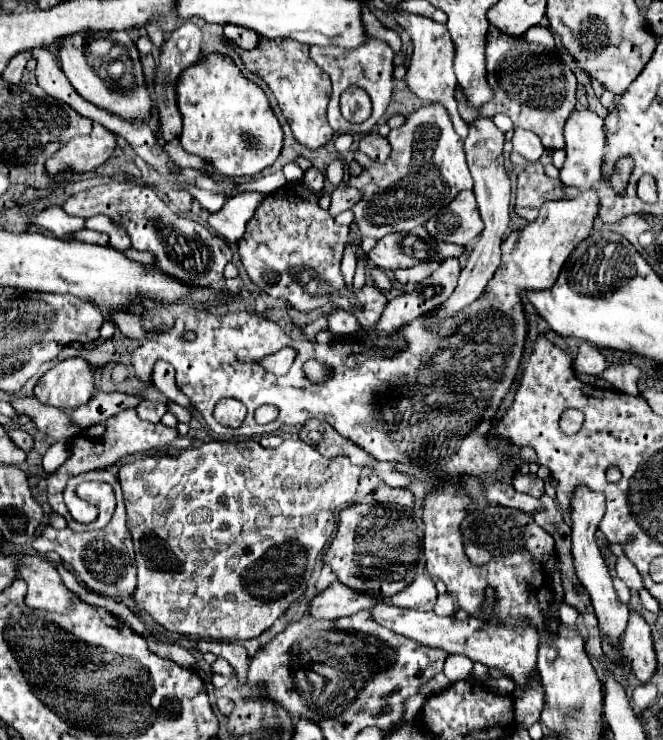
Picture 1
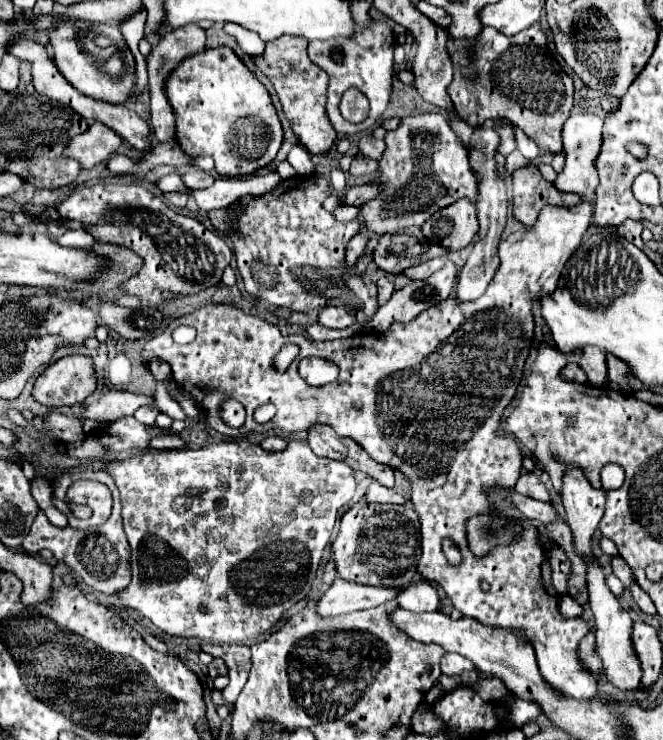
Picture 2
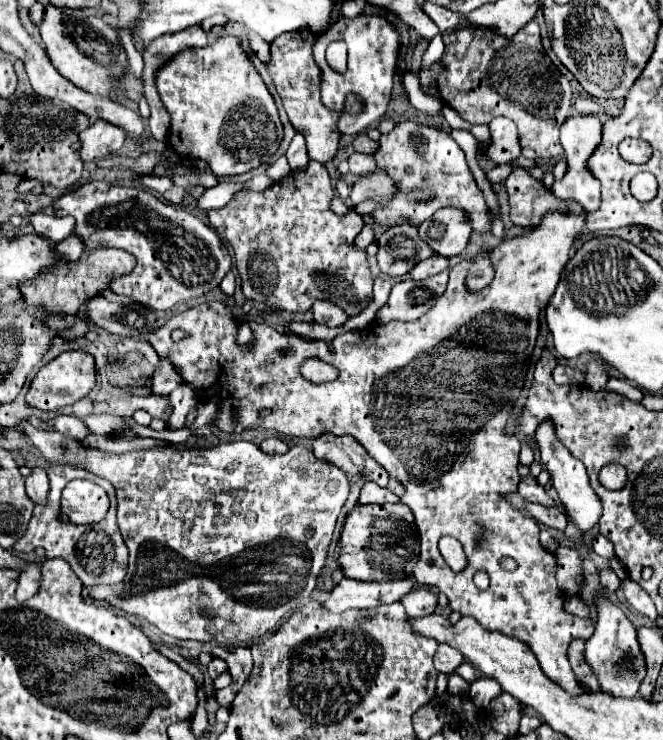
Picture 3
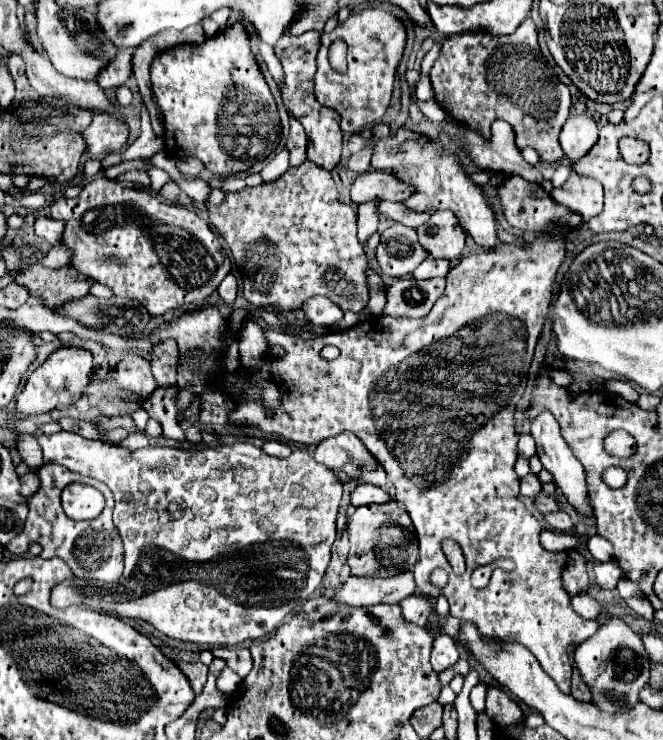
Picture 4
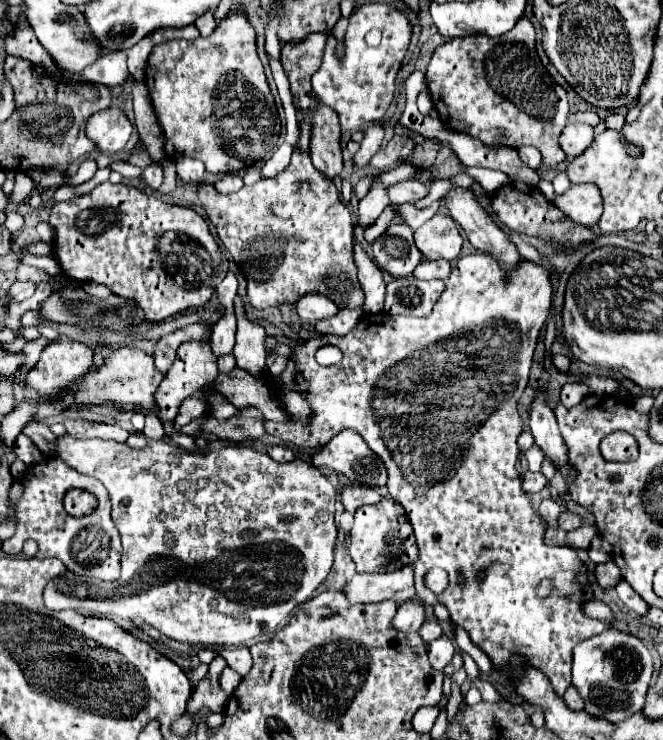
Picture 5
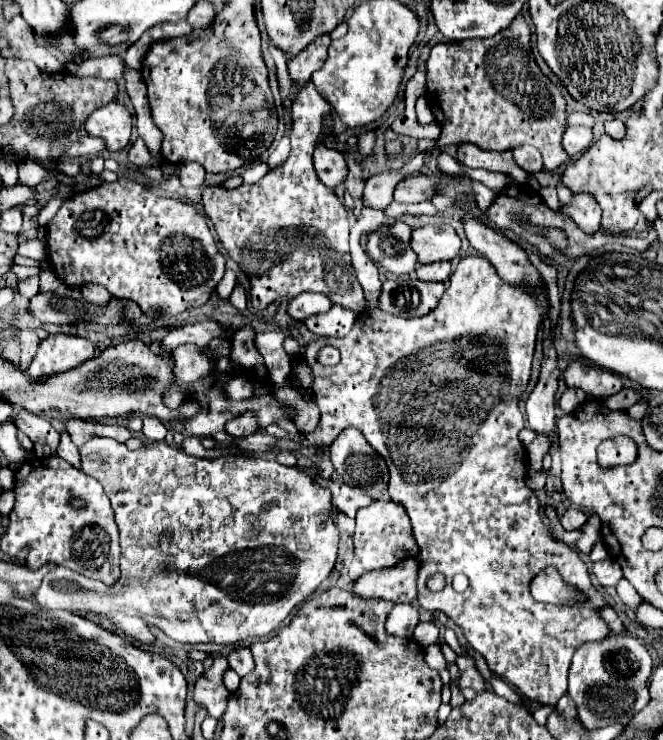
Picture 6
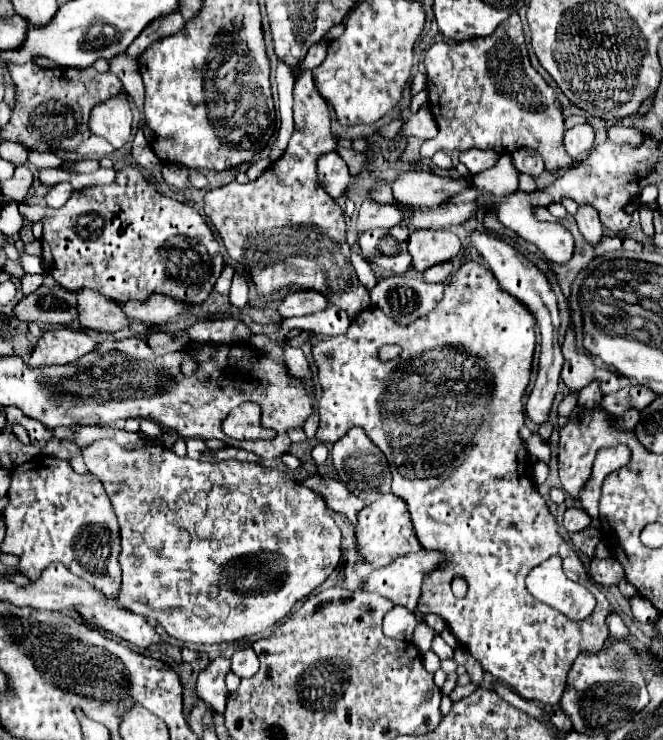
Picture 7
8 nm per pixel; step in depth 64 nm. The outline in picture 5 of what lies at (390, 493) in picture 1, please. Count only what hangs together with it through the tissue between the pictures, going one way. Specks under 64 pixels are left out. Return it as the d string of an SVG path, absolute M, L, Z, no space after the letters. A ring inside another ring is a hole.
M346 486L340 490L340 502L350 514L354 514L356 508L360 508L362 504L376 504L378 500L382 500L382 496L378 496L368 486Z

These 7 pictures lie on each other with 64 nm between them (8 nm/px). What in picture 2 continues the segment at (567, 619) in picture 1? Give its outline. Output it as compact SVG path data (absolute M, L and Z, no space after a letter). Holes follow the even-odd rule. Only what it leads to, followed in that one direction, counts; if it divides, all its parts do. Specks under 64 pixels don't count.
M568 594L562 598L560 608L562 608L562 614L564 614L564 616L570 616L570 618L582 616L582 612L584 612L584 608L582 608L582 606L572 598L572 596L568 596Z

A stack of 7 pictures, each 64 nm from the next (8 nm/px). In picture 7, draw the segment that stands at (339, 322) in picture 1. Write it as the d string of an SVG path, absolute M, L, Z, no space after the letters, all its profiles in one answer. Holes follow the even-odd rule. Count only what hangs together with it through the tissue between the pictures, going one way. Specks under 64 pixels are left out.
M300 290L288 294L280 302L280 316L282 318L292 318L292 316L306 316L314 314L318 310L324 310L328 306L328 300L320 292L310 292L310 290Z

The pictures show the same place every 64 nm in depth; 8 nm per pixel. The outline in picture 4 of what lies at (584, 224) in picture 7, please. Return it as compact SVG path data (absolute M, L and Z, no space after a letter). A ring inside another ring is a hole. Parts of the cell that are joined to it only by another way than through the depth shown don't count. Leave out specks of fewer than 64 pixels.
M572 174L570 180L562 188L554 188L550 196L556 204L580 214L584 222L602 212L602 184L598 180Z

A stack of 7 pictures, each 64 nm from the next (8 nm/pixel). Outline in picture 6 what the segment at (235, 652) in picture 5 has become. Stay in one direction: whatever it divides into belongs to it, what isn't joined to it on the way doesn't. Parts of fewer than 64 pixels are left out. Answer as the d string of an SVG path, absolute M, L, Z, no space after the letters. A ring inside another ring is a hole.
M236 648L234 652L228 654L228 664L236 674L246 676L248 672L254 670L254 656L250 648Z

